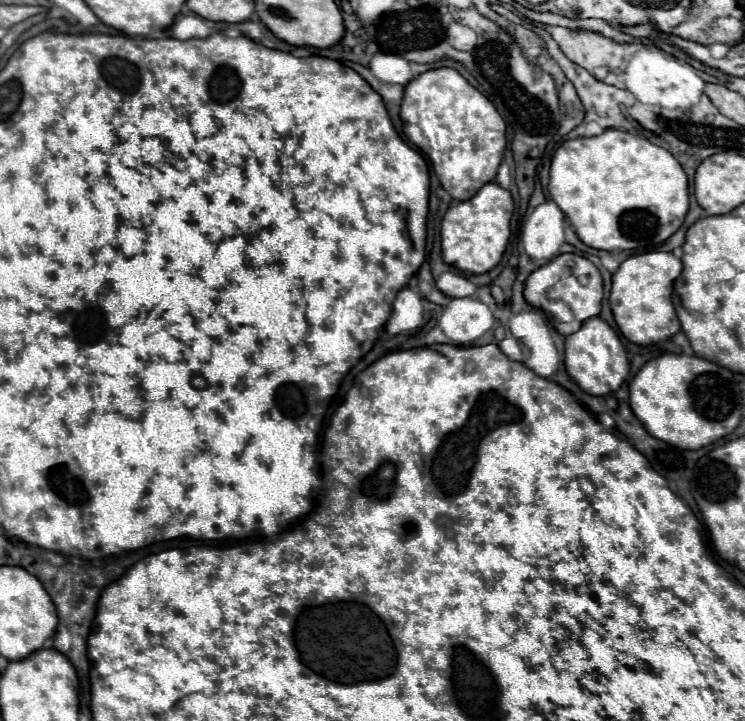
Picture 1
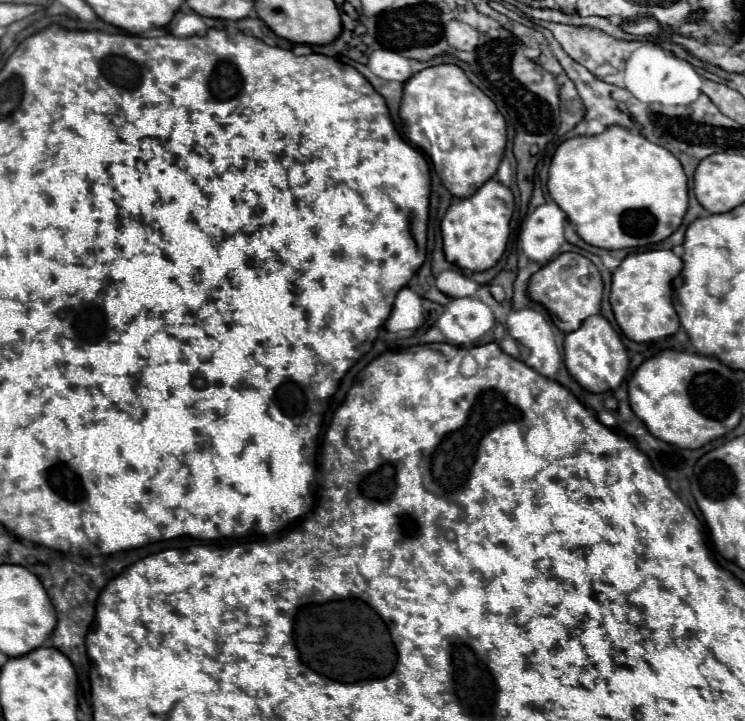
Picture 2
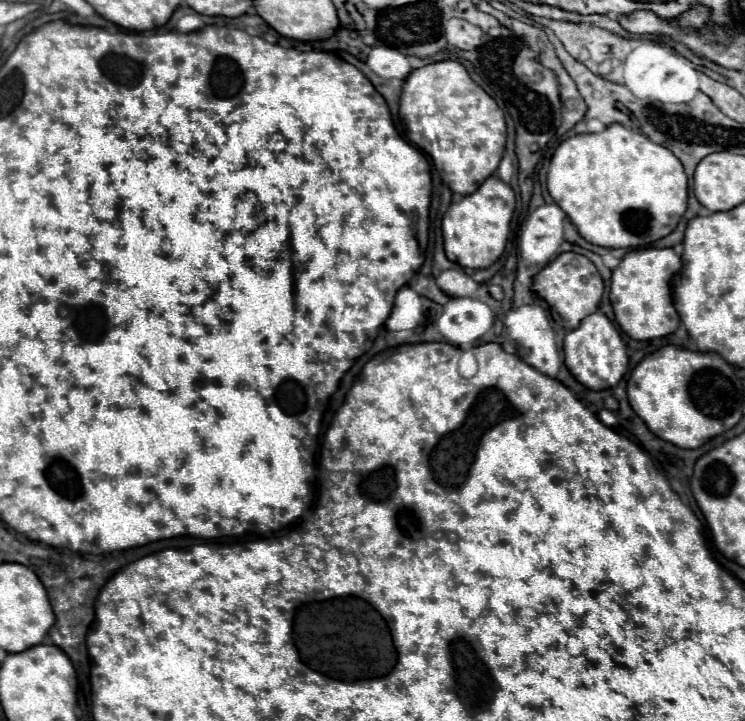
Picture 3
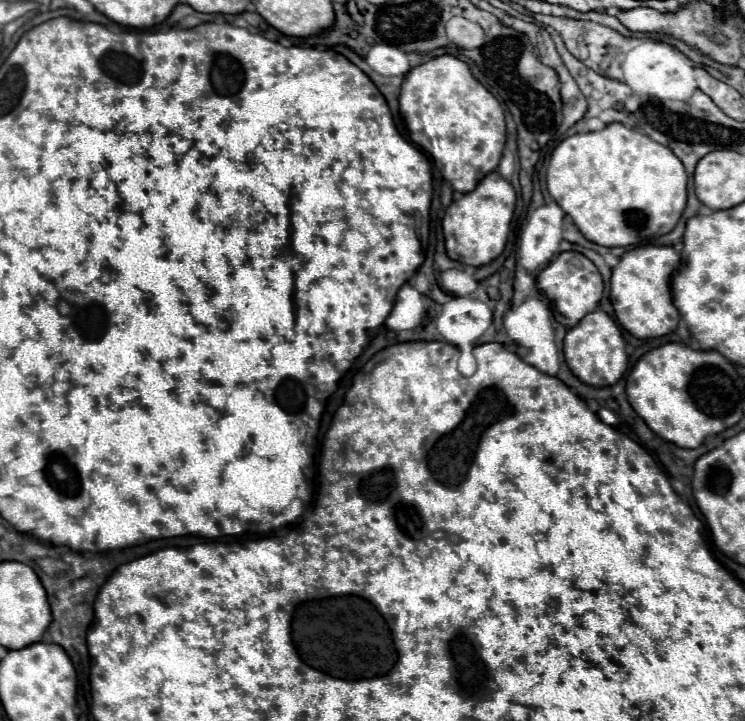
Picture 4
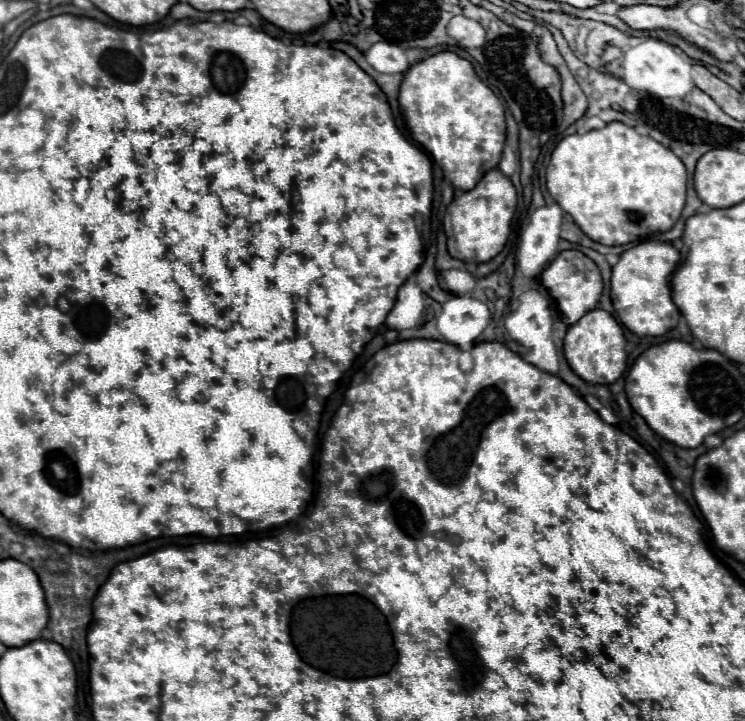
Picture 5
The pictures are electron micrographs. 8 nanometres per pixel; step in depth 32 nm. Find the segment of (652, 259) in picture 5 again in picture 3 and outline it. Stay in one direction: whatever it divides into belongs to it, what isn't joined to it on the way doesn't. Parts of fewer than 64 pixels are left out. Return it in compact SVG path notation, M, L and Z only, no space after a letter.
M642 248L642 250L630 250L624 254L622 262L612 270L612 284L610 284L610 302L616 314L616 322L620 328L632 336L634 340L652 340L652 338L662 338L672 334L678 324L678 312L672 304L672 278L680 270L680 258L672 248Z

